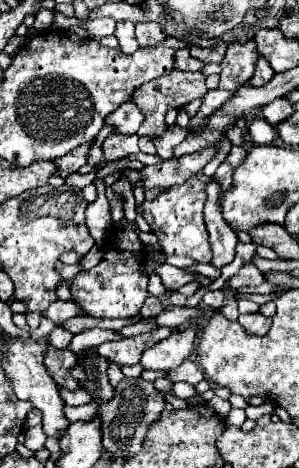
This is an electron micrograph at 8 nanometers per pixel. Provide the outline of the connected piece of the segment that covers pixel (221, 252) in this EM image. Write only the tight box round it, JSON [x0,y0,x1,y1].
[205,179,239,269]

